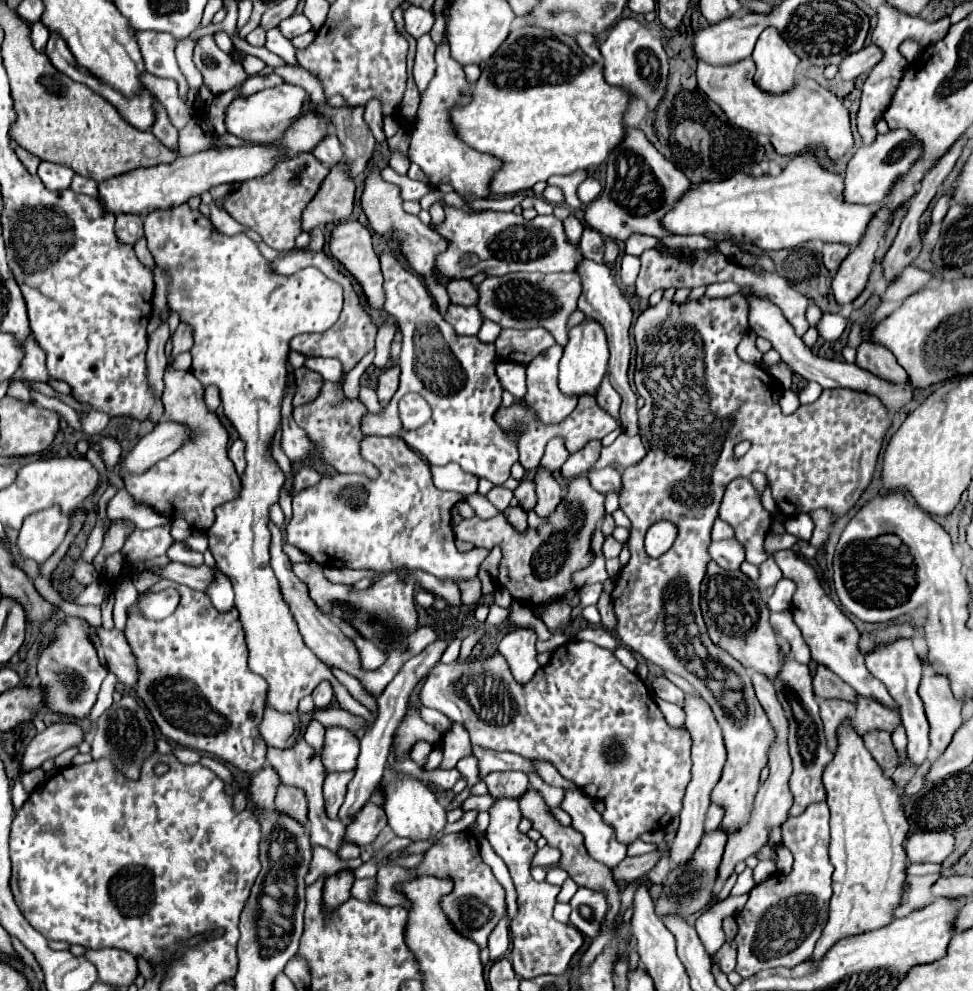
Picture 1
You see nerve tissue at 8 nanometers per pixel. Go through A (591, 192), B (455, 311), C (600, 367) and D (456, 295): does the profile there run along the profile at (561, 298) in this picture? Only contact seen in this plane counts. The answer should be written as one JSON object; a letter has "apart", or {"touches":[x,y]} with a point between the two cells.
{"A":"apart","B":{"touches":[479,312]},"C":{"touches":[568,338]},"D":{"touches":[476,295]}}

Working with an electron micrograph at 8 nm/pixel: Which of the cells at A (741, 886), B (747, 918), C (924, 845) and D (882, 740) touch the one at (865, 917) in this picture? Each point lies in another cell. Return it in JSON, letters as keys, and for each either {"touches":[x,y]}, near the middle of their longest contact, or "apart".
{"A":"apart","B":{"touches":[831,877]},"C":{"touches":[904,846]},"D":{"touches":[873,759]}}

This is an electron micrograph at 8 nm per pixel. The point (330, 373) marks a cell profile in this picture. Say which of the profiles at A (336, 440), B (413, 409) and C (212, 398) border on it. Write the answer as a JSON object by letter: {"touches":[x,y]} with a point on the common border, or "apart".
{"A":{"touches":[333,382]},"B":"apart","C":"apart"}

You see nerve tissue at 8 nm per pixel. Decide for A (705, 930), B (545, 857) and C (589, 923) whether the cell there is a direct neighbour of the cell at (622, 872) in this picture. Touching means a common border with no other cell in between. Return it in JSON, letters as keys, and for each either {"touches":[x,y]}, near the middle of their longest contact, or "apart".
{"A":"apart","B":"apart","C":"apart"}

